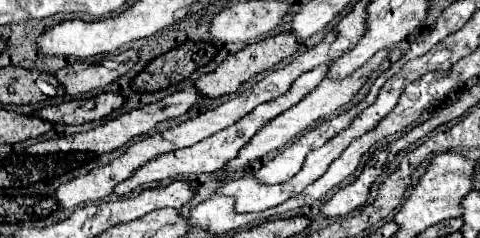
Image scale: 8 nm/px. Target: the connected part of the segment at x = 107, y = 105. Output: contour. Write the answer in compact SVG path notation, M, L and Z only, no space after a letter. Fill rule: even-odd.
M106 92L106 94L98 94L84 100L70 100L56 106L46 106L42 110L36 110L36 116L54 126L84 124L84 122L92 122L108 116L112 110L120 108L122 104L124 104L124 98L120 94Z

